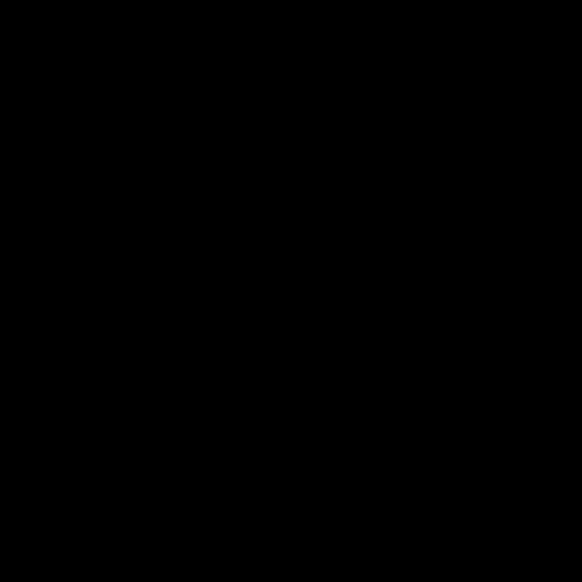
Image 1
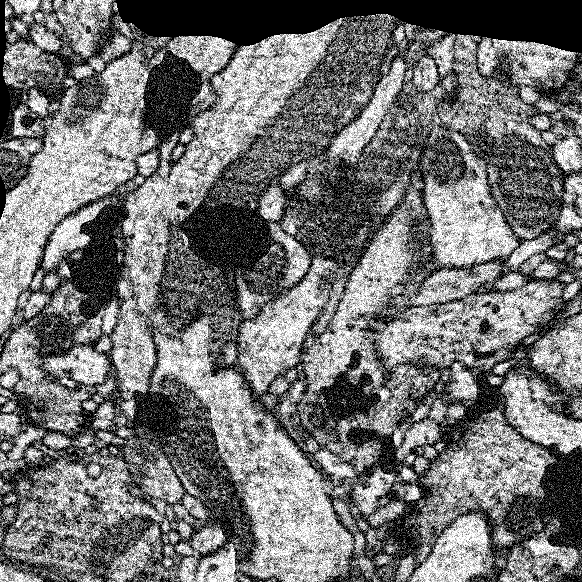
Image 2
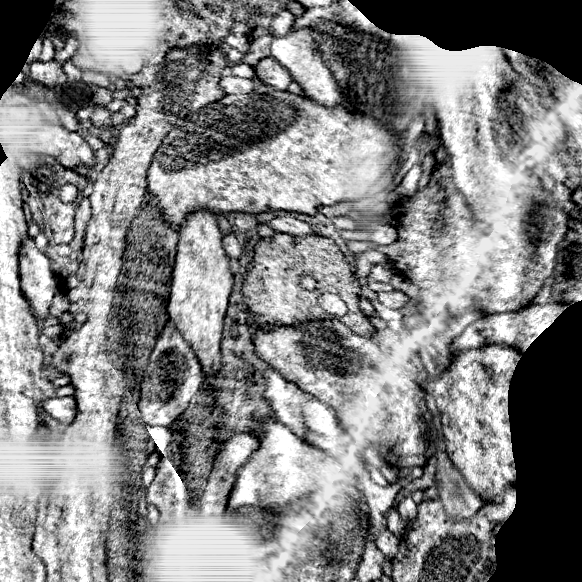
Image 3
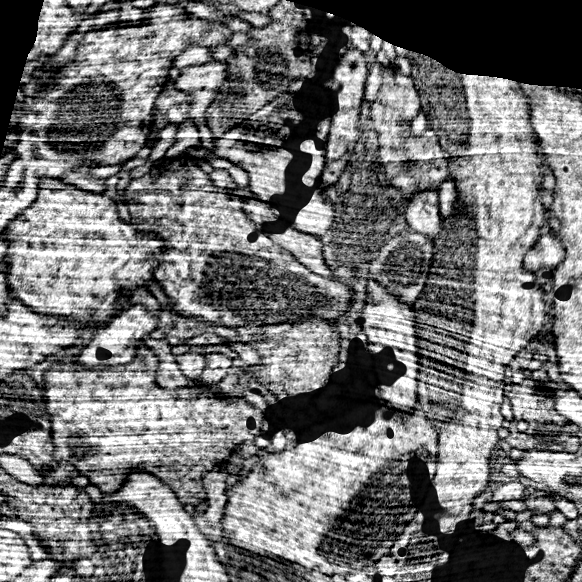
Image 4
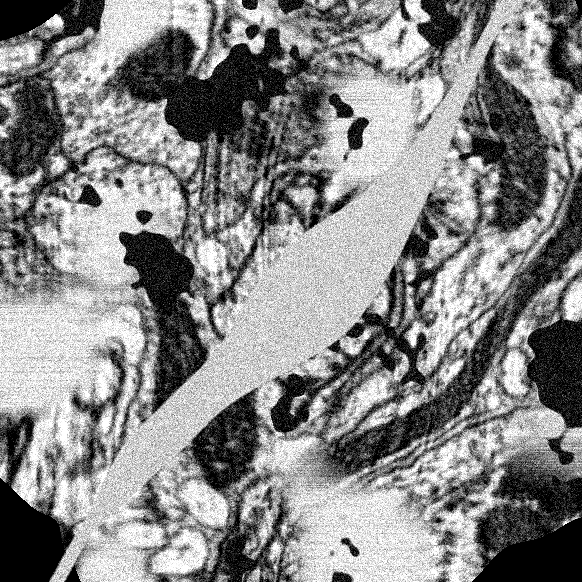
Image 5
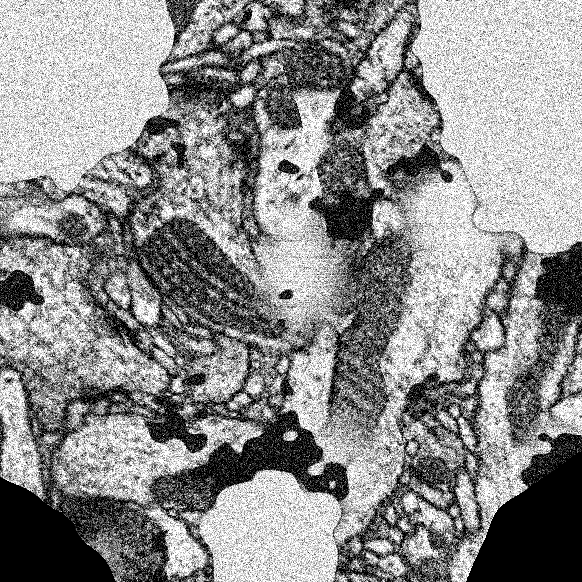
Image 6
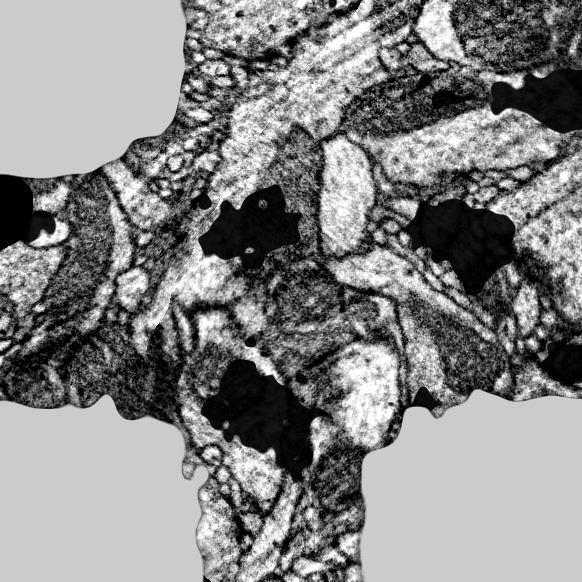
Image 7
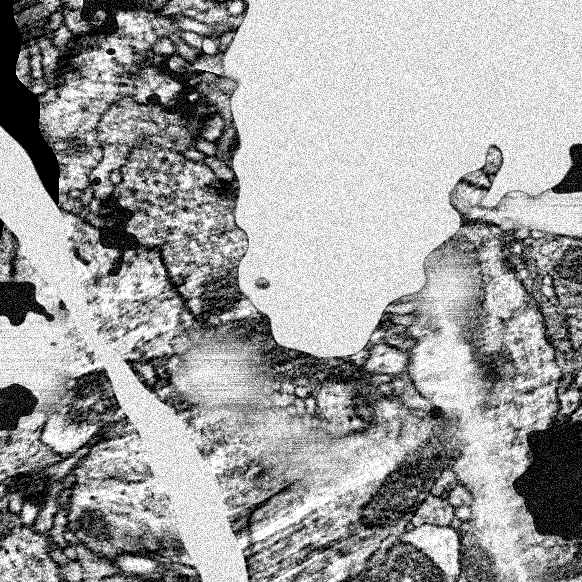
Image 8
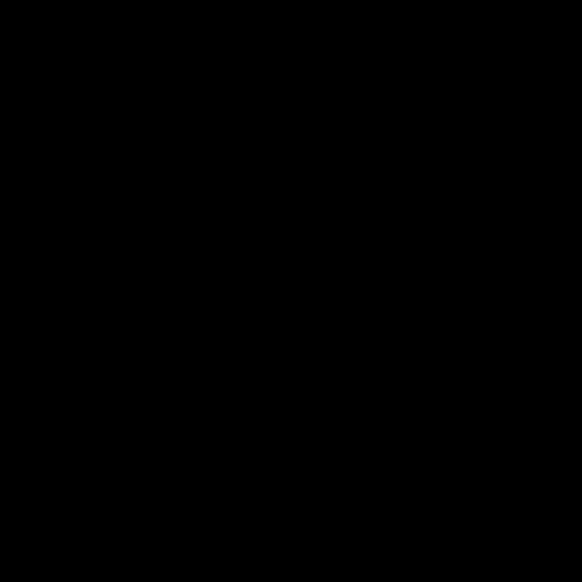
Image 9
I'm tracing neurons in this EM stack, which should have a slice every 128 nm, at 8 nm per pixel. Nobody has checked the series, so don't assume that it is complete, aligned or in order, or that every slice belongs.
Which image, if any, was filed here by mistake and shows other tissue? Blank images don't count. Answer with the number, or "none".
5

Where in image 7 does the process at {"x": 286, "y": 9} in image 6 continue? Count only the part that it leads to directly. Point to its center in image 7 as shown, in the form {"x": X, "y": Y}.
{"x": 352, "y": 543}

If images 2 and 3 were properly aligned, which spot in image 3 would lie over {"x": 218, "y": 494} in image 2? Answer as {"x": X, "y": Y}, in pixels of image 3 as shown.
{"x": 262, "y": 109}

